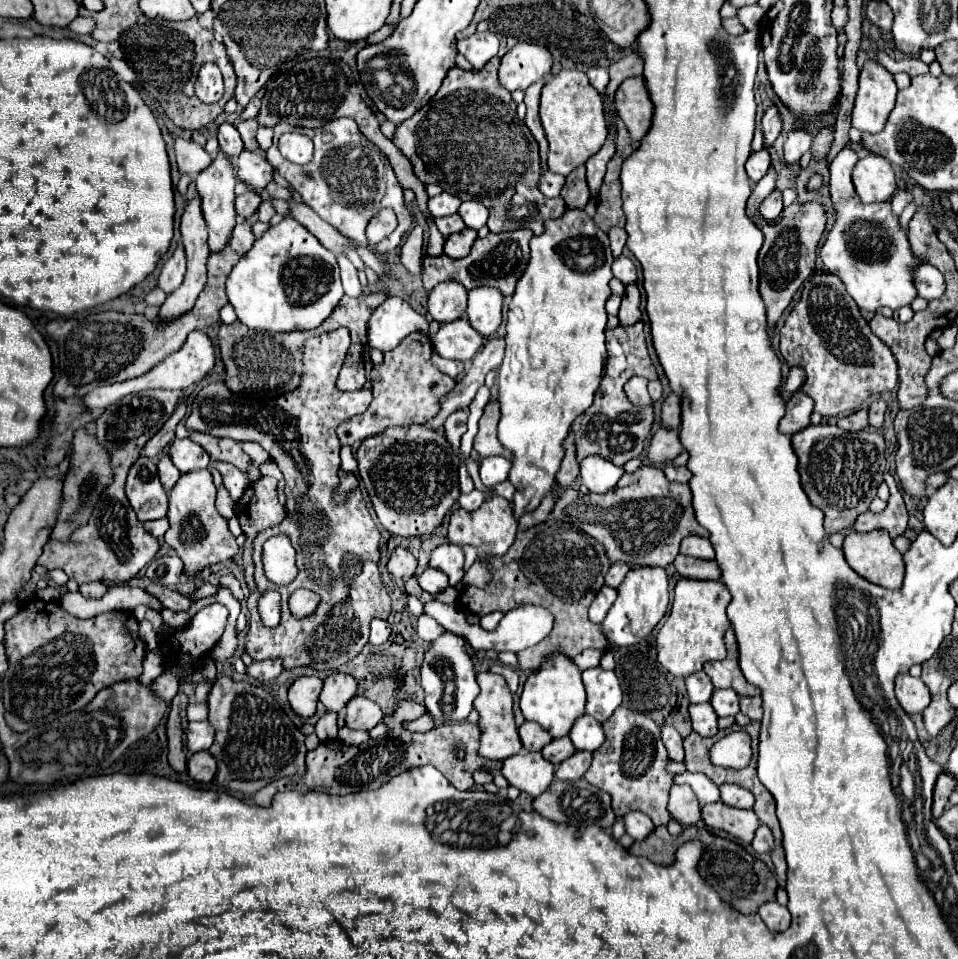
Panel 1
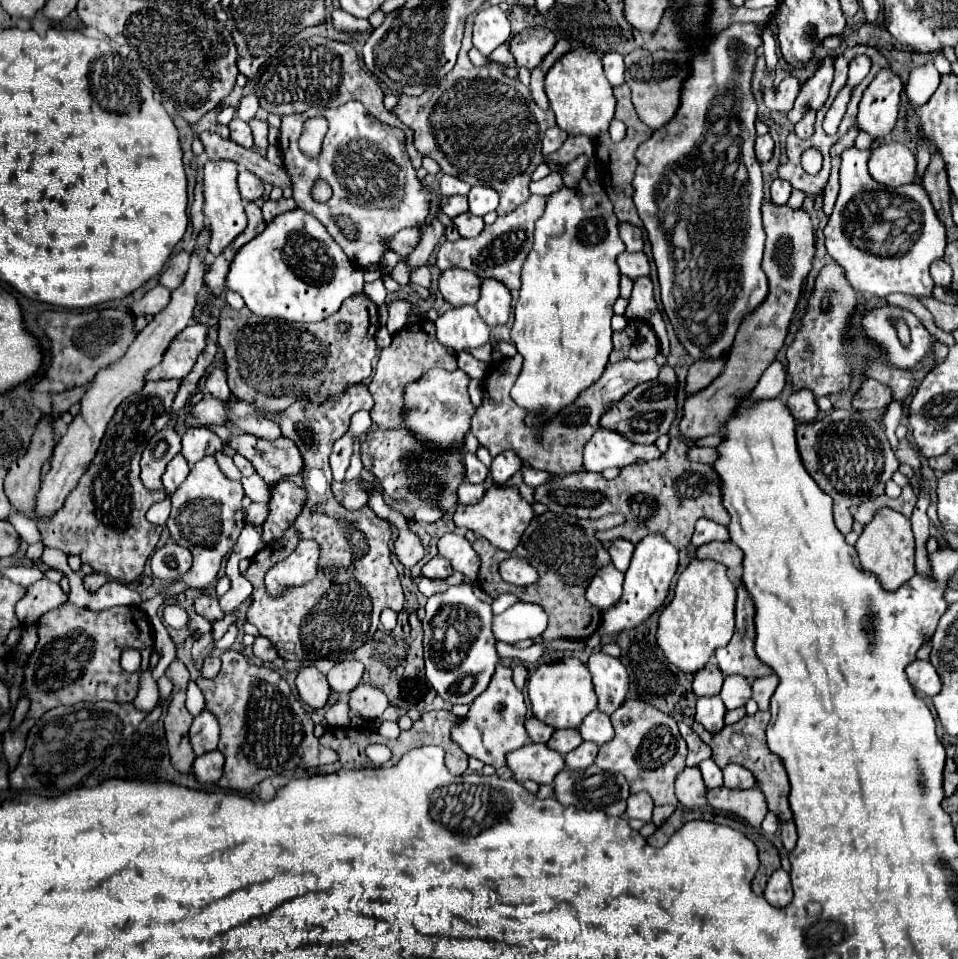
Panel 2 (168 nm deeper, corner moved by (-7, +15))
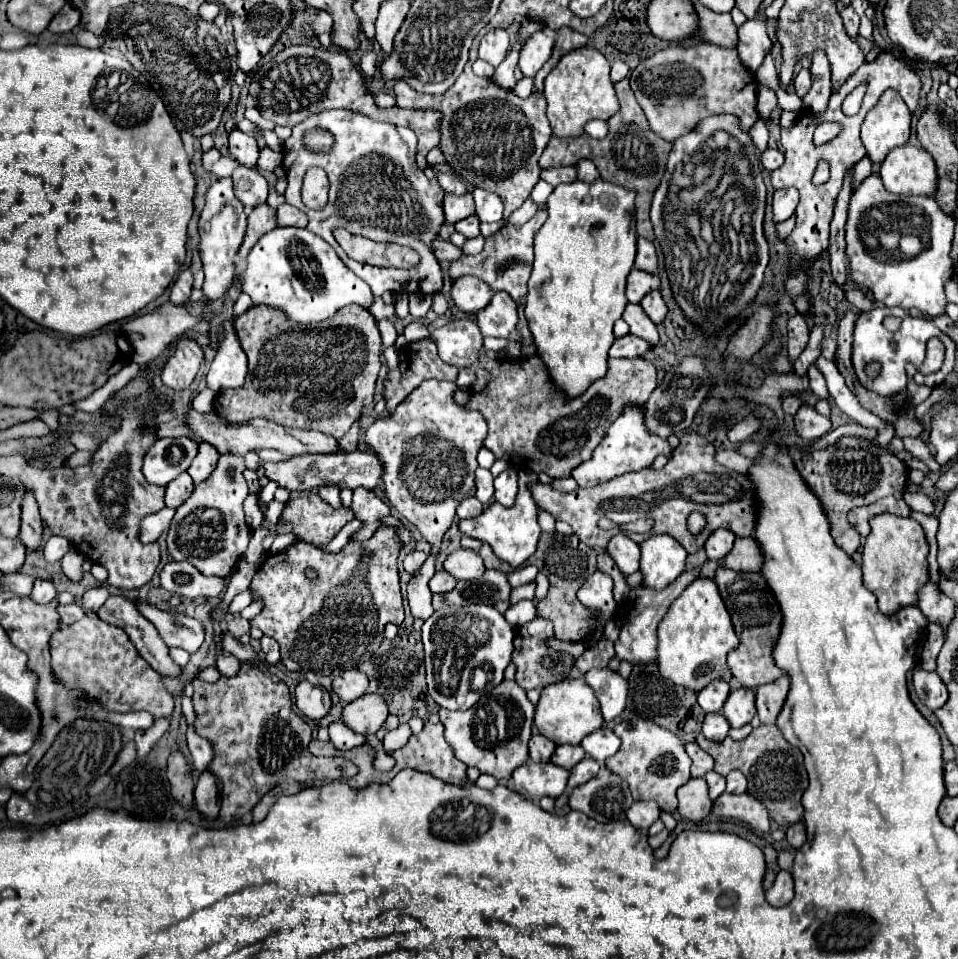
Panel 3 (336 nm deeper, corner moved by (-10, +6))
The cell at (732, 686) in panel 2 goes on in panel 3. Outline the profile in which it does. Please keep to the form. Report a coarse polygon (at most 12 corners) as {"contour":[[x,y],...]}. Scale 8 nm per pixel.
{"contour":[[736,688],[722,714],[732,728],[742,728],[756,716],[754,692]]}

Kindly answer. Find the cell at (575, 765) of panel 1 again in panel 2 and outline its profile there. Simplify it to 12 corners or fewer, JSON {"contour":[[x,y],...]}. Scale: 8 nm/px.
{"contour":[[581,743],[565,755],[569,769],[585,769],[593,765],[599,747]]}

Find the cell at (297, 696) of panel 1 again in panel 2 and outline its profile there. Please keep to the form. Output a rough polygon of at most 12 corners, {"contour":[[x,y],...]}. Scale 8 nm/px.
{"contour":[[317,667],[297,675],[297,691],[313,709],[329,699],[327,677]]}

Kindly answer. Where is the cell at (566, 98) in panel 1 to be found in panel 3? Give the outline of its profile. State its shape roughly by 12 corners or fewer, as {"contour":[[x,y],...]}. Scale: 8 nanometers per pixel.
{"contour":[[582,46],[546,76],[560,138],[620,110],[610,64]]}

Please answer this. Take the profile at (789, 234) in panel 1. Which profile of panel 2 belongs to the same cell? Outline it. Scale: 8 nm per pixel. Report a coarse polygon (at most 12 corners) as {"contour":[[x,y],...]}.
{"contour":[[763,199],[769,295],[721,375],[685,399],[681,437],[719,433],[785,341],[815,233],[803,207]]}

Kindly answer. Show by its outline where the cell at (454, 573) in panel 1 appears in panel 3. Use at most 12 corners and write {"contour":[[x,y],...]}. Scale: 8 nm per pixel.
{"contour":[[456,550],[444,570],[456,580],[478,580],[484,562],[474,550]]}

